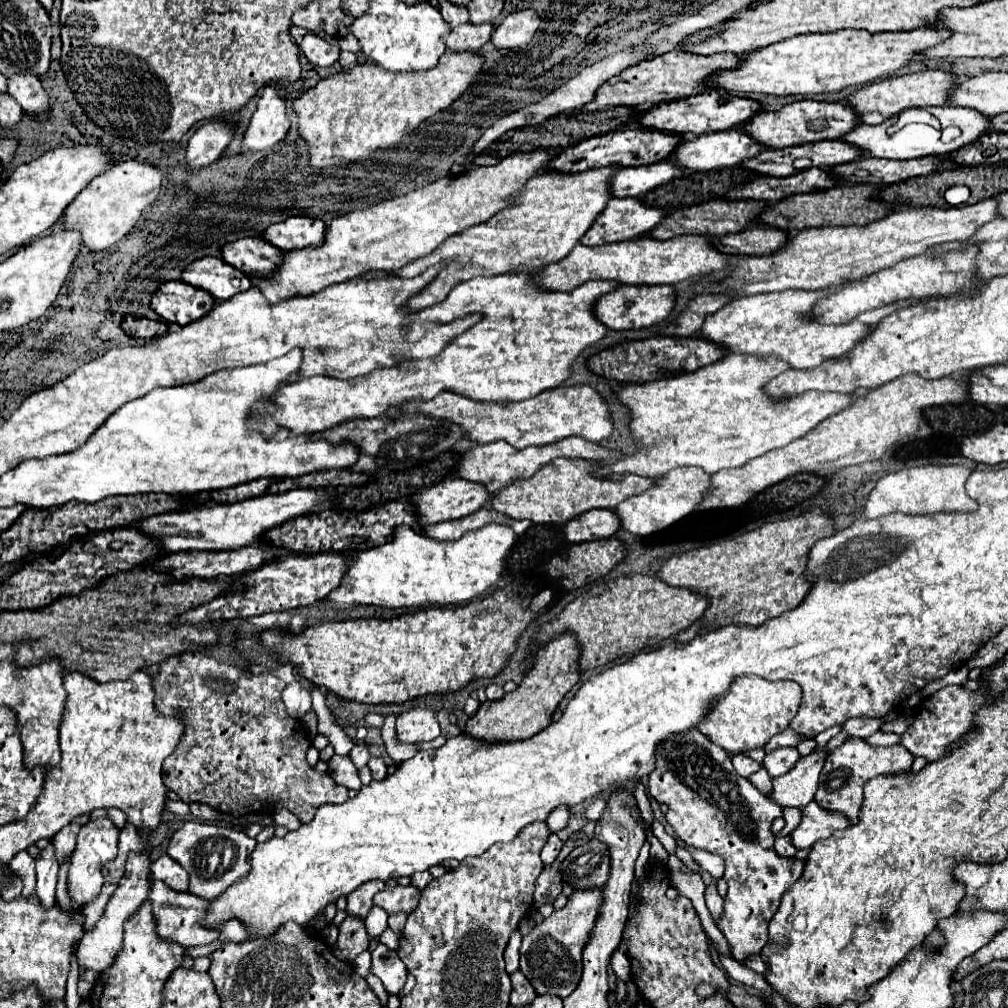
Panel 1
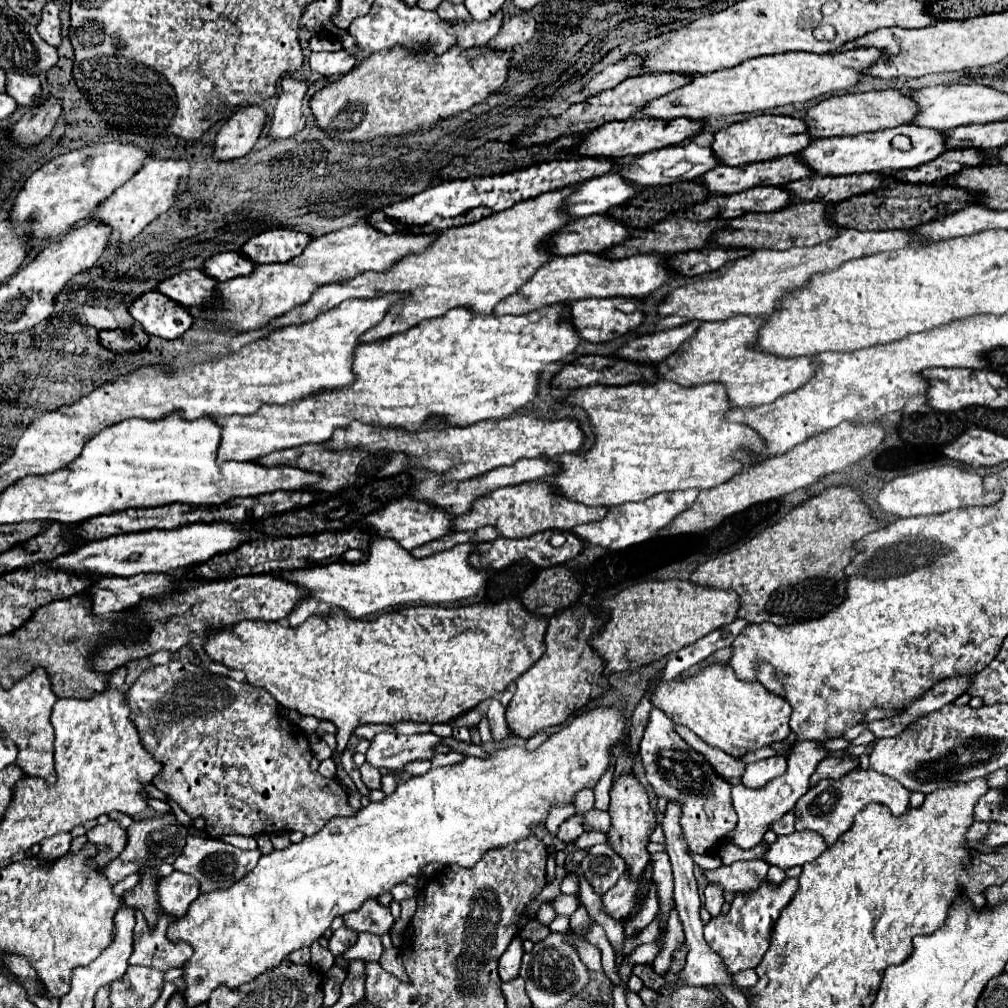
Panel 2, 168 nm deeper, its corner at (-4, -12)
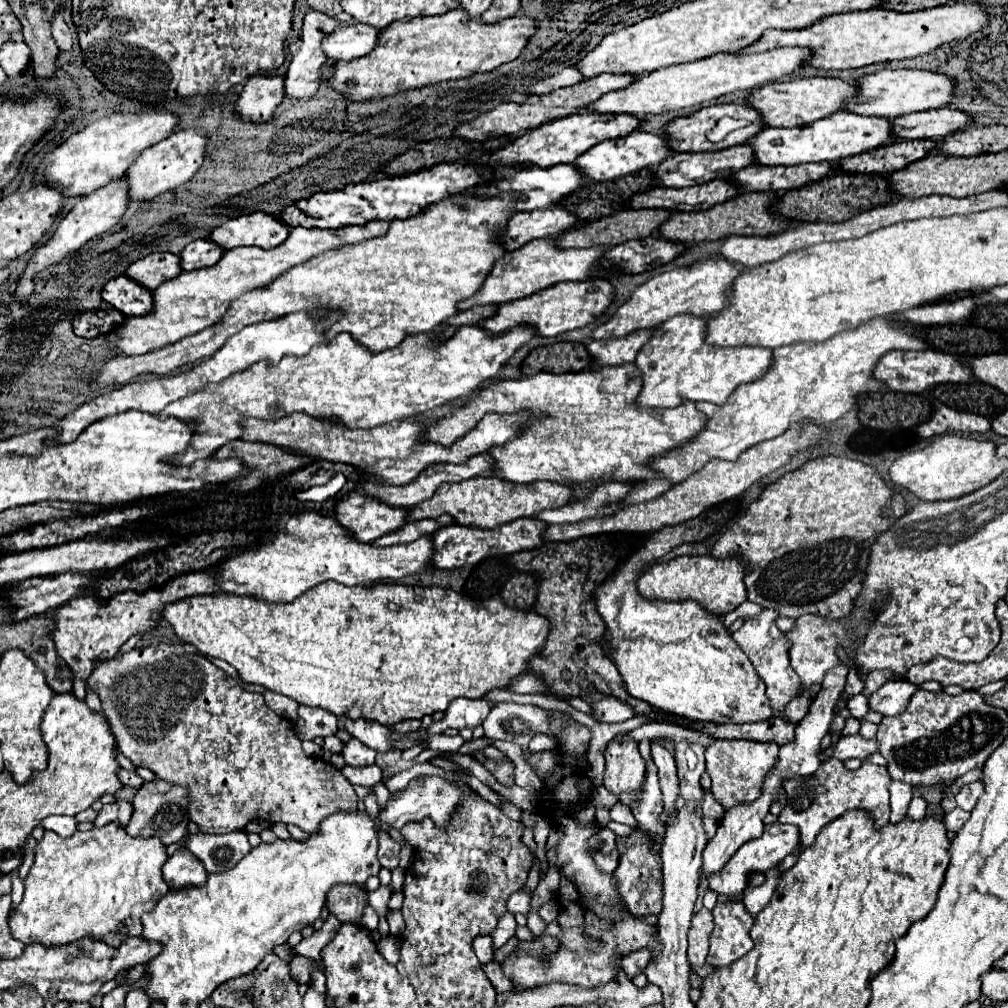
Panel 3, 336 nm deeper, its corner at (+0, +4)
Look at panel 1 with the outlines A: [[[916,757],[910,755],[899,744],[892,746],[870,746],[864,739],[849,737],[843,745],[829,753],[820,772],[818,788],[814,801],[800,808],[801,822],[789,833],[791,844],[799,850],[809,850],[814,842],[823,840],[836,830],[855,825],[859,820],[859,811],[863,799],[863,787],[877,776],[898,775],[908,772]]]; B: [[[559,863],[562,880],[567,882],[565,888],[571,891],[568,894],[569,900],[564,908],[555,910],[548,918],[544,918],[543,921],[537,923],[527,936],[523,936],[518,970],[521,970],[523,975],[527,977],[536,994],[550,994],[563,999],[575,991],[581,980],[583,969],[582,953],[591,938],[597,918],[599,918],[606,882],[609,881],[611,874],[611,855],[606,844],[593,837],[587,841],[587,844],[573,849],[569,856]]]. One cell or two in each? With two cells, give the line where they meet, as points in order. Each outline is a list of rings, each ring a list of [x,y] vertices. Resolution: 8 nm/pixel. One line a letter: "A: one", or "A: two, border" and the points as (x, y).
A: two, border (814, 800), (819, 806), (828, 811), (839, 811), (852, 824)
B: two, border (605, 885), (601, 884), (571, 891)

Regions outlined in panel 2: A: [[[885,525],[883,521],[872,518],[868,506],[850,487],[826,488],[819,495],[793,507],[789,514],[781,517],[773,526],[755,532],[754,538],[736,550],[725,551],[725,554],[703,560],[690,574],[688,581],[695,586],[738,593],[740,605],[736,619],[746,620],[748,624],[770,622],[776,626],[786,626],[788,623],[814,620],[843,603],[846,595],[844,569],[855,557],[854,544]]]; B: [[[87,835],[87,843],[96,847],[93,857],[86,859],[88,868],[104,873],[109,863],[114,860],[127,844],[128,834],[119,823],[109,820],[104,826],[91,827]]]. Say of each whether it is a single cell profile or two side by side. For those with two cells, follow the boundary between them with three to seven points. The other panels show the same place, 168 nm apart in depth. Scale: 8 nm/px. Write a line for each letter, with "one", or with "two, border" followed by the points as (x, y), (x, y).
A: one
B: one

